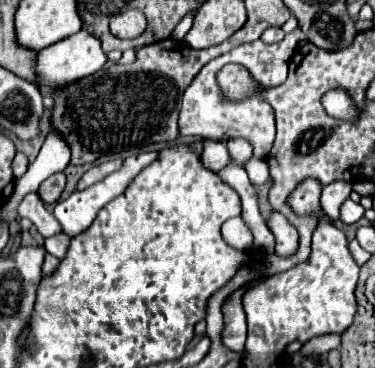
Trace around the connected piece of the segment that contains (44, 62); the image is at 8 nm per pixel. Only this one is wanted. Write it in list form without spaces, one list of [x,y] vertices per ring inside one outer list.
[[[77,32],[65,40],[59,40],[57,44],[43,48],[37,54],[37,76],[39,76],[39,90],[43,94],[43,104],[45,108],[53,108],[53,90],[61,88],[69,82],[75,82],[79,78],[91,76],[93,72],[101,70],[103,64],[107,62],[107,54],[101,50],[101,42],[91,34],[91,32]]]

